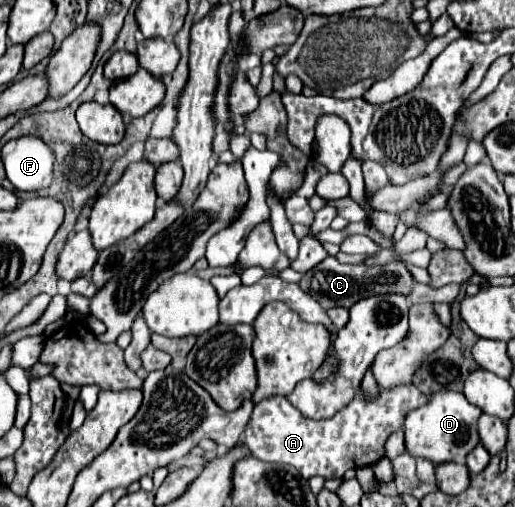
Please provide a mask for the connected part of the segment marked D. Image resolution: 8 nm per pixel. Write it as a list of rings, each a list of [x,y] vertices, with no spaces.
[[[434,392],[430,396],[430,400],[408,412],[406,416],[406,450],[412,456],[420,456],[426,458],[434,464],[442,464],[442,462],[450,462],[456,460],[458,456],[466,456],[478,442],[478,416],[482,414],[482,410],[474,404],[470,404],[462,392]]]

